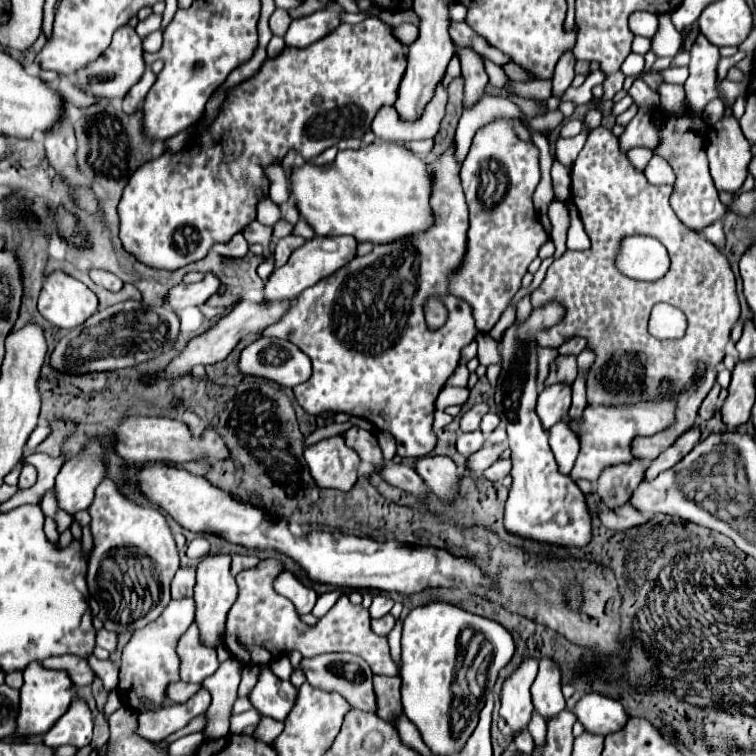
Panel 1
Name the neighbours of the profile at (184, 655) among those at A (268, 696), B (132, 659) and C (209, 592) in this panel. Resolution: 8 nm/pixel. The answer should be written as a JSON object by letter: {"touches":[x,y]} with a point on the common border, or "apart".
{"A":"apart","B":{"touches":[176,652]},"C":{"touches":[200,636]}}

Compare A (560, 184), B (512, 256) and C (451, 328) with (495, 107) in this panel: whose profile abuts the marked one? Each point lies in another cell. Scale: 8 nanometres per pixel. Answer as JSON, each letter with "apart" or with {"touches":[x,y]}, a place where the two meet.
{"A":"apart","B":{"touches":[478,129]},"C":{"touches":[455,152]}}

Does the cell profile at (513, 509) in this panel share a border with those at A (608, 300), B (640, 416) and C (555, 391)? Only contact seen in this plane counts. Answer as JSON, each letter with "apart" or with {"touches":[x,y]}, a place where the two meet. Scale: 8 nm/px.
{"A":{"touches":[551,325]},"B":{"touches":[572,479]},"C":{"touches":[538,415]}}

